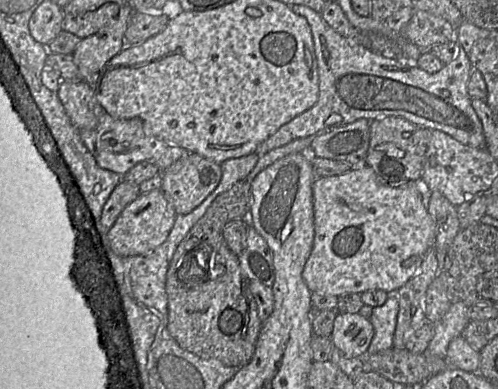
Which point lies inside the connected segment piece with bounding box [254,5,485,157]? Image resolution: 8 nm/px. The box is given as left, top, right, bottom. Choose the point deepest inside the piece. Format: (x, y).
(354, 82)

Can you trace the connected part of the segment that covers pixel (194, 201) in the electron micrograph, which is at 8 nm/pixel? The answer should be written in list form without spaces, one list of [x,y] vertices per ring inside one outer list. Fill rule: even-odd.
[[[187,153],[161,173],[161,190],[178,215],[196,209],[222,178],[221,165],[194,153]]]

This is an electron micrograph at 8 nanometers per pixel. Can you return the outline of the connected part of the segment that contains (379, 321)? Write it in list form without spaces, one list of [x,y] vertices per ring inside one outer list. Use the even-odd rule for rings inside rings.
[[[398,291],[390,292],[389,297],[382,306],[373,308],[369,320],[374,327],[374,336],[367,354],[375,354],[394,347],[398,312]]]

